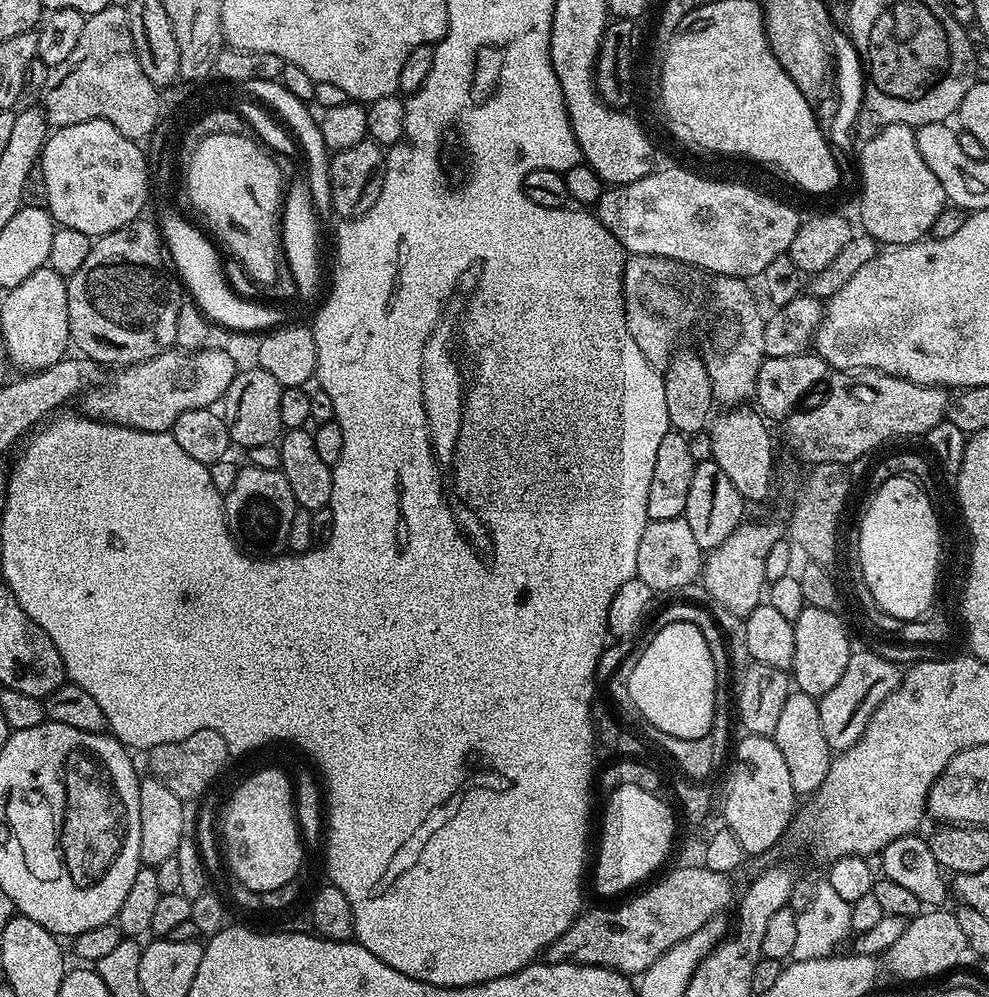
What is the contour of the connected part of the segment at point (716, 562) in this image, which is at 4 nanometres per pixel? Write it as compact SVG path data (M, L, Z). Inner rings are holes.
M742 522L735 532L730 534L720 546L711 549L701 567L700 582L704 584L705 590L711 598L716 600L719 607L728 609L741 616L747 616L759 605L764 598L764 589L767 583L765 578L765 560L770 549L782 538L782 528L776 524L766 524L764 522Z

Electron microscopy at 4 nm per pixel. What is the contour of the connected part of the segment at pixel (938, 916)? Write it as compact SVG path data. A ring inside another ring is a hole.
M924 910L919 916L911 917L902 938L882 953L882 964L884 960L890 975L900 980L924 980L927 976L951 973L957 967L955 964L966 956L968 943L958 926L955 911L940 911L944 910Z

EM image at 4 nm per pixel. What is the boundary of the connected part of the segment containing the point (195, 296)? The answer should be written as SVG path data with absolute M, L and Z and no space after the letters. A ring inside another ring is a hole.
M168 212L164 217L159 217L158 227L160 235L164 237L166 252L175 275L186 289L187 295L188 292L192 295L189 296L191 303L195 304L213 325L221 324L224 328L241 328L244 332L252 332L255 328L271 330L281 323L278 309L255 304L252 300L243 300L228 285L224 268L220 265L220 256L216 253L217 245L211 239L208 241L190 221L183 220L176 212Z

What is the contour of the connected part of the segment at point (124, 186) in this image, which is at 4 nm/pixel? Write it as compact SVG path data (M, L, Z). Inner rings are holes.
M87 120L74 126L57 128L44 142L38 169L44 176L47 209L61 228L82 230L82 234L99 238L137 219L148 200L148 167L146 152L137 141L126 138L110 122Z

